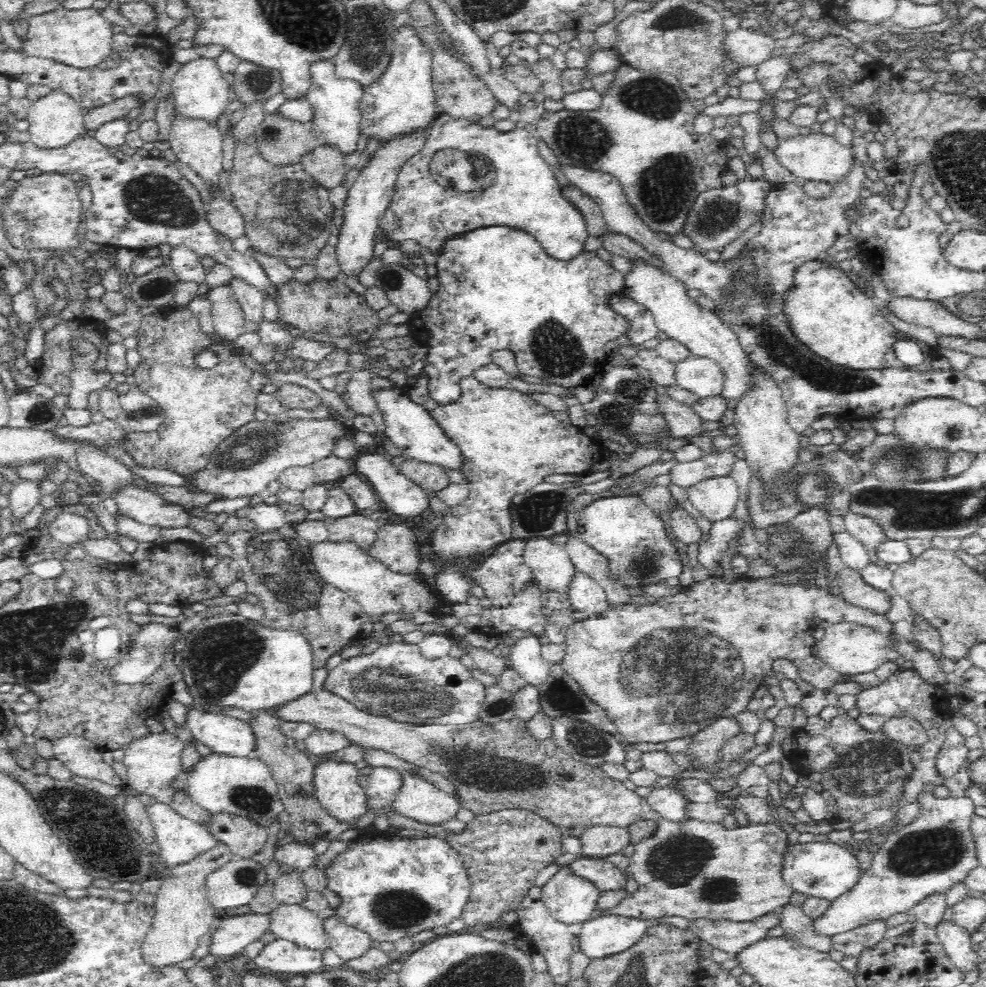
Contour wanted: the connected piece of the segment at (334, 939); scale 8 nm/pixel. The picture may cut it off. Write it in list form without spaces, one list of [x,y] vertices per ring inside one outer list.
[[[336,915],[324,920],[324,928],[330,937],[329,947],[344,961],[360,958],[372,948],[372,939],[366,931],[346,924]]]

